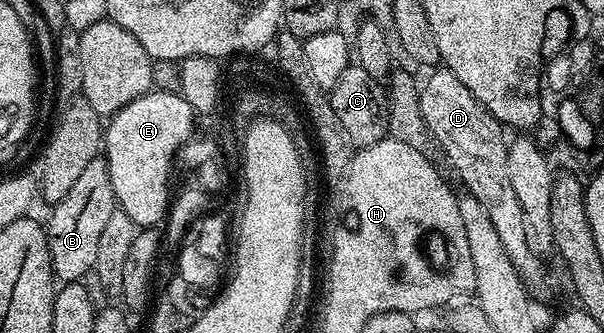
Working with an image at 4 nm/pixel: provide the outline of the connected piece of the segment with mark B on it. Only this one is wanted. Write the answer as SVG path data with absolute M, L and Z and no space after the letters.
M103 156L96 157L82 170L82 175L78 175L78 180L66 195L62 195L60 202L51 206L52 214L46 220L52 272L57 282L80 281L88 272L95 270L98 239L117 207L114 187L110 187L108 165Z

